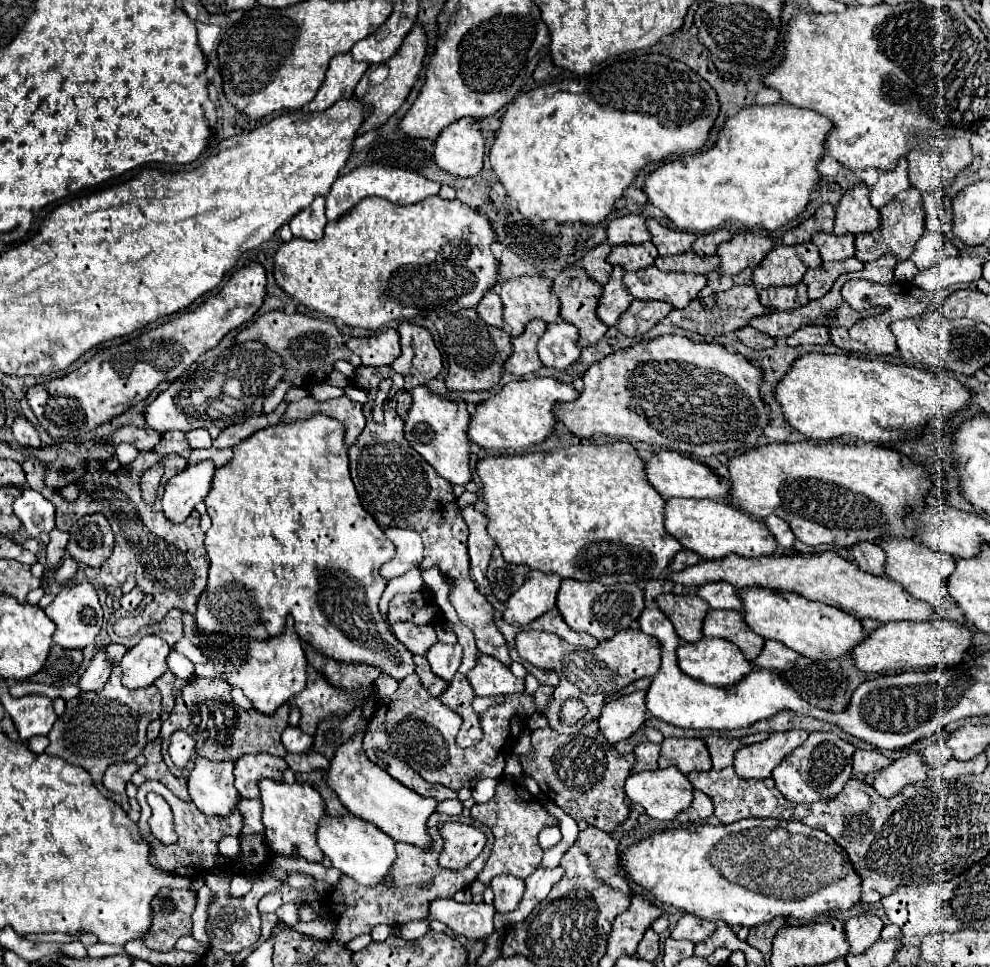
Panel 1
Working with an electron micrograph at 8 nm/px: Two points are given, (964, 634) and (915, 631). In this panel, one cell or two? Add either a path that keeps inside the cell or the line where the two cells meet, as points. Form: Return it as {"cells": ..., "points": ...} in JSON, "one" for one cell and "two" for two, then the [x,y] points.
{"cells":"one","points":[[940,633]]}

